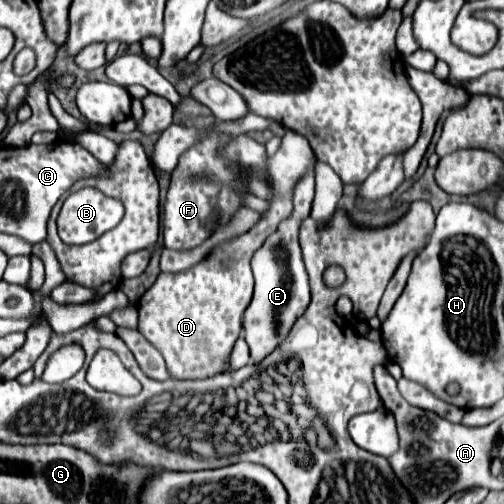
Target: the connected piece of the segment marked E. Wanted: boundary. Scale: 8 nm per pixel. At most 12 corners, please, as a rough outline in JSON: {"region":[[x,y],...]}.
{"region":[[311,172],[291,216],[251,258],[255,294],[243,328],[259,364],[311,302],[299,226]]}

